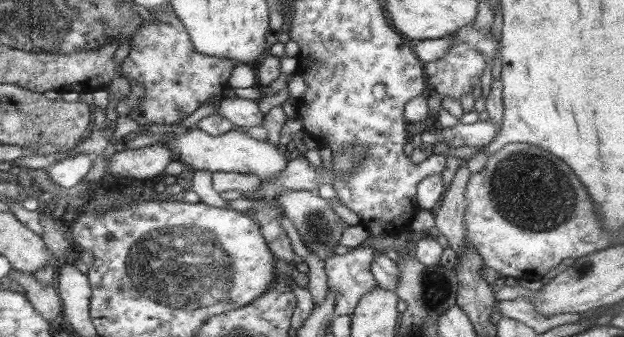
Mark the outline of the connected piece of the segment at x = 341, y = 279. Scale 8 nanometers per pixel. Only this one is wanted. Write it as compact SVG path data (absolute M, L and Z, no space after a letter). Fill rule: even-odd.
M364 247L324 260L327 289L336 295L334 316L352 315L360 298L376 288L371 273L374 254L384 255L384 251Z

